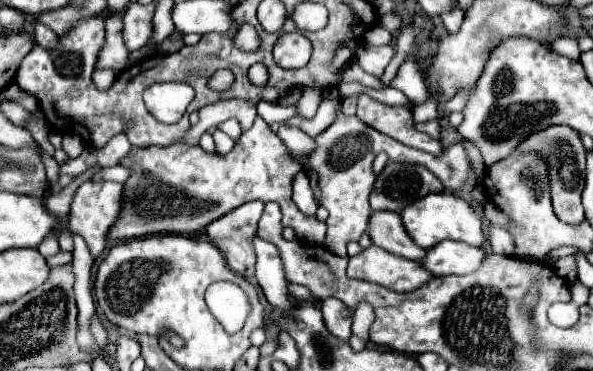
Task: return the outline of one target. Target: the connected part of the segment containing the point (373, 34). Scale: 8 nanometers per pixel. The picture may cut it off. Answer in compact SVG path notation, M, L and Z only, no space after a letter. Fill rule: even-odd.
M378 24L370 28L364 35L364 42L377 46L387 45L391 39L392 35Z

